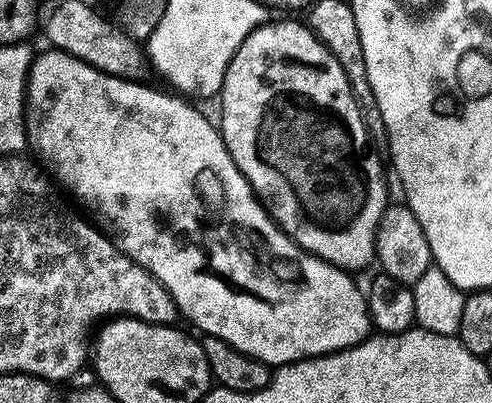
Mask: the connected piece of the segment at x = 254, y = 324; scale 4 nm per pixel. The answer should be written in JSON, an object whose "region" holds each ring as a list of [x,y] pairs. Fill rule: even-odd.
{"region":[[[47,50],[44,56],[36,55],[27,76],[27,143],[30,151],[36,152],[34,155],[42,161],[46,171],[68,193],[71,191],[77,199],[83,200],[84,206],[89,211],[96,212],[103,219],[102,227],[114,233],[120,250],[129,258],[133,258],[133,262],[149,270],[149,274],[153,274],[153,278],[157,278],[157,282],[161,282],[165,290],[169,290],[182,319],[184,316],[185,319],[192,320],[200,328],[203,336],[221,338],[229,342],[229,346],[241,350],[241,354],[249,354],[263,364],[272,366],[299,364],[302,360],[335,356],[339,352],[348,352],[350,348],[365,343],[372,335],[373,325],[371,312],[367,308],[367,297],[364,289],[361,290],[355,285],[356,277],[321,258],[310,256],[304,248],[297,246],[287,237],[287,233],[272,220],[263,206],[263,201],[256,196],[250,182],[243,177],[241,170],[235,165],[235,160],[223,141],[222,131],[216,125],[214,128],[194,108],[194,103],[175,94],[166,96],[165,93],[158,92],[155,88],[146,88],[145,85],[146,83],[143,82],[122,80],[105,74],[58,50]]]}

